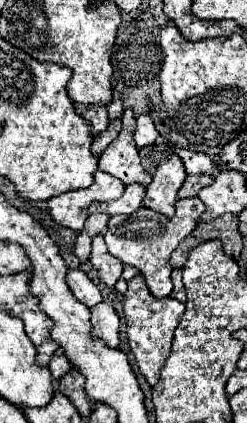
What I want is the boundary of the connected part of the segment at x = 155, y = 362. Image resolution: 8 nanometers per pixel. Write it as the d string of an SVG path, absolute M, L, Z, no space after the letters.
M136 275L134 279L128 281L128 291L124 295L124 317L126 317L126 325L128 325L128 329L126 329L128 341L130 341L134 359L138 363L138 369L150 385L156 385L160 379L160 369L170 355L174 329L178 327L182 315L184 315L184 303L180 303L172 297L166 297L166 299L152 297L142 275Z

